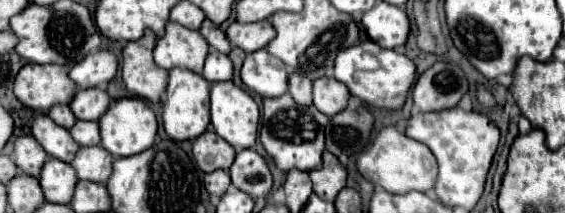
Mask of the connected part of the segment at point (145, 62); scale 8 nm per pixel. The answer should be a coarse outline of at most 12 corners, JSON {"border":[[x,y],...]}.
{"border":[[155,33],[123,47],[129,93],[157,103],[167,71],[153,61]]}

